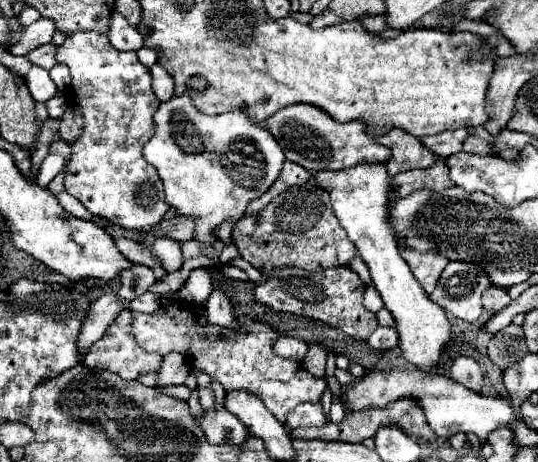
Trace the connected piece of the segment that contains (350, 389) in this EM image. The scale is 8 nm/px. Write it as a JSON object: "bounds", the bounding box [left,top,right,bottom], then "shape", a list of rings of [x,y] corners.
{"bounds":[340,369,514,441],"shape":[[[420,369],[366,371],[360,379],[354,379],[348,387],[340,389],[340,399],[346,411],[384,409],[390,403],[404,397],[414,399],[422,407],[428,425],[442,439],[450,439],[456,433],[474,433],[480,441],[484,441],[490,435],[490,431],[494,431],[500,425],[510,425],[510,421],[514,419],[514,409],[508,403],[508,399],[484,397],[480,393],[474,393],[474,391],[468,391],[466,387],[456,385],[448,375],[428,373]]]}

